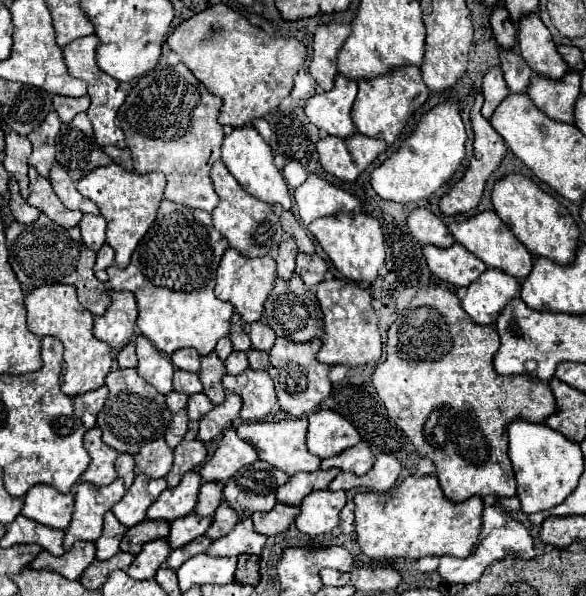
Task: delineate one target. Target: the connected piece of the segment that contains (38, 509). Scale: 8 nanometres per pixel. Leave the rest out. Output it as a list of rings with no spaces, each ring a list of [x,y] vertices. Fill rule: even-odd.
[[[48,484],[32,486],[32,490],[24,496],[22,514],[50,528],[68,528],[70,516],[74,510],[74,496],[62,494]]]

